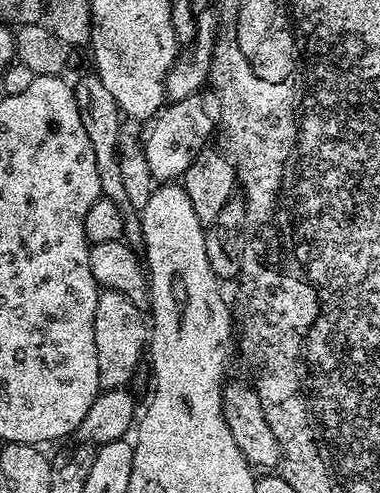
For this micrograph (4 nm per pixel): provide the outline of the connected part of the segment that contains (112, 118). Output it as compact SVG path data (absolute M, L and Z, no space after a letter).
M96 73L82 75L78 83L73 84L76 106L79 109L81 124L87 130L88 139L92 143L92 150L96 155L96 170L100 177L100 189L105 198L112 200L116 209L120 209L121 219L124 221L122 230L123 240L133 247L141 246L143 233L139 208L128 201L128 193L124 193L124 181L120 174L120 150L118 151L118 129L124 122L118 110L112 93L104 86L104 81Z

